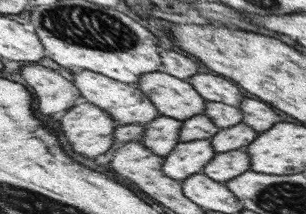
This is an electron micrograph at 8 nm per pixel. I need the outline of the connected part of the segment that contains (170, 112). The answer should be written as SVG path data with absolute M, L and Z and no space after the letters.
M164 71L144 73L135 86L151 98L160 115L185 121L204 113L205 99L197 95L189 81L173 77L173 74Z

